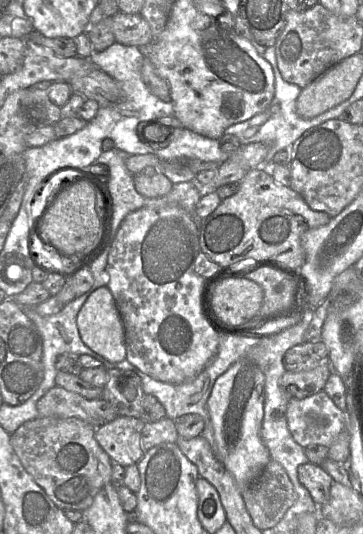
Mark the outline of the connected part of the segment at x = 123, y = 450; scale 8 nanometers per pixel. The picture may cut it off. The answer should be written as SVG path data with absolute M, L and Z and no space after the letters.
M118 416L95 430L95 439L113 463L123 467L137 464L144 455L141 444L145 422L141 418Z

